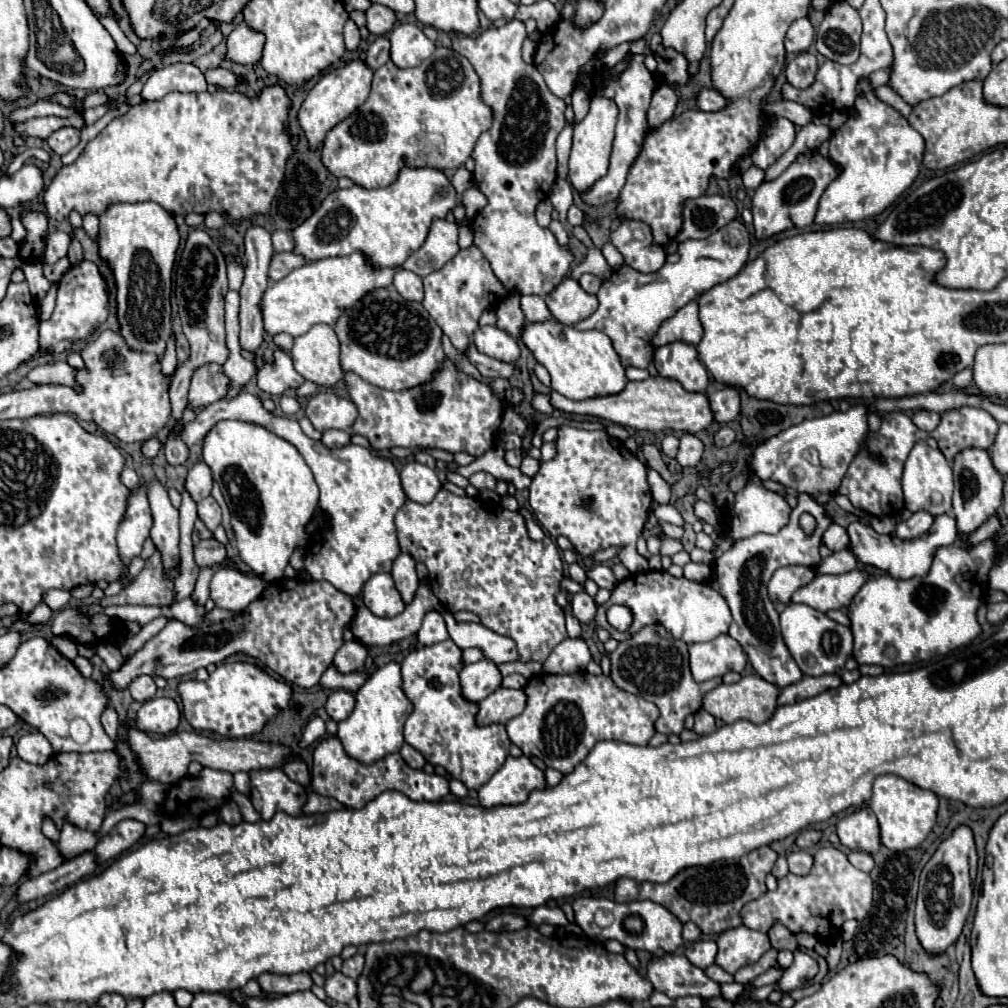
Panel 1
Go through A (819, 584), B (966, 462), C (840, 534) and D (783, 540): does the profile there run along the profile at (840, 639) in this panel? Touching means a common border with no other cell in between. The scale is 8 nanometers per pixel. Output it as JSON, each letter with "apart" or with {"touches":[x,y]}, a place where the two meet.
{"A":{"touches":[809,606]},"B":"apart","C":"apart","D":{"touches":[782,635]}}

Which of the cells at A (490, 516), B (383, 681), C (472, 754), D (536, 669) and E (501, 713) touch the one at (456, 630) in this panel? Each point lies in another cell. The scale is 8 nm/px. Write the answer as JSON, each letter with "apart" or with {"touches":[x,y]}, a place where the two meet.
{"A":{"touches":[505,635]},"B":"apart","C":{"touches":[454,643]},"D":{"touches":[508,662]},"E":"apart"}

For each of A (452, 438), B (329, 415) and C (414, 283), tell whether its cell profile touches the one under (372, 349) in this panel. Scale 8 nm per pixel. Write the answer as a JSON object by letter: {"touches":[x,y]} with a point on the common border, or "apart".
{"A":{"touches":[422,383]},"B":"apart","C":{"touches":[402,296]}}

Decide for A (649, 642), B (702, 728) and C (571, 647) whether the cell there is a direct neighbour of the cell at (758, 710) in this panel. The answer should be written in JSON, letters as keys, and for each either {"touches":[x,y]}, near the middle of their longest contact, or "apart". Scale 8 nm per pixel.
{"A":{"touches":[708,692]},"B":{"touches":[709,712]},"C":"apart"}

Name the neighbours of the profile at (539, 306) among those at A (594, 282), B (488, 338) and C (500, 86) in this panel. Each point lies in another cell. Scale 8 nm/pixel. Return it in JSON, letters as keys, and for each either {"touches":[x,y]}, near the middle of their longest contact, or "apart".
{"A":"apart","B":"apart","C":{"touches":[533,294]}}

